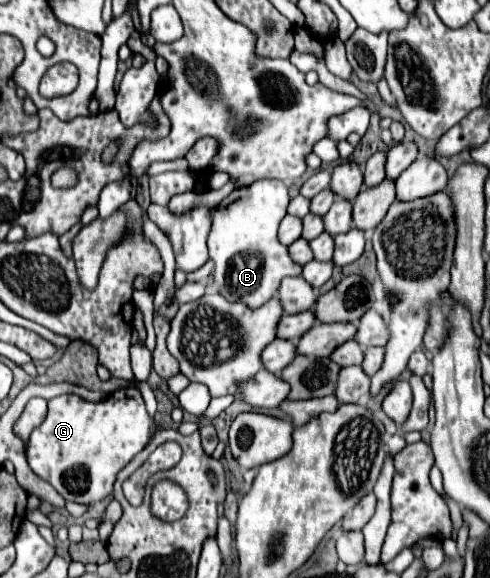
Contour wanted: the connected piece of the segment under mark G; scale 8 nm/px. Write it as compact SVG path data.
M128 385L128 387L122 387L114 393L110 393L110 397L100 403L84 401L78 395L60 395L60 397L54 397L48 401L46 419L42 421L40 427L36 427L30 433L26 457L28 457L30 469L40 479L48 481L66 501L92 505L112 493L112 485L116 481L118 471L122 467L126 467L130 463L130 459L148 445L152 433L156 433L158 429L160 427L146 413L142 393L134 385Z

